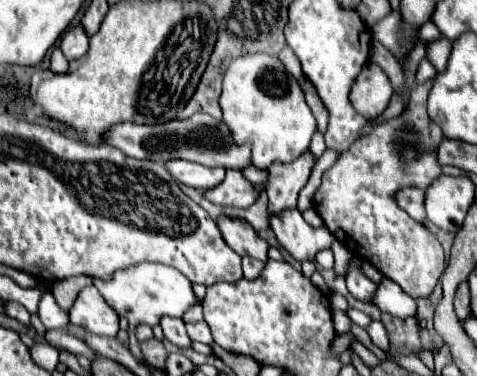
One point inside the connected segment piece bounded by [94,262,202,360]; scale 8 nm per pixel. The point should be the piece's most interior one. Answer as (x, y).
(145, 293)

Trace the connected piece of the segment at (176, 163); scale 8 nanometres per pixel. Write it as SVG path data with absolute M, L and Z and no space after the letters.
M168 160L166 168L180 184L198 188L202 192L218 186L224 180L222 168L206 168L194 162L186 162L186 160Z

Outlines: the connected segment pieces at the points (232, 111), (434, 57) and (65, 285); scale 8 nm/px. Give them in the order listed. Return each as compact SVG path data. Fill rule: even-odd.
M248 54L230 64L224 74L220 108L234 140L250 144L252 164L258 168L268 168L270 162L292 162L310 148L310 140L316 134L316 120L298 80L278 58L268 54Z
M442 38L442 40L434 40L428 44L428 58L430 62L434 64L434 68L438 72L444 72L446 70L446 64L448 64L448 58L450 58L450 50L452 50L452 42Z
M74 276L74 278L66 278L62 282L54 282L50 292L56 300L56 304L62 308L62 310L70 310L70 306L74 304L78 292L84 288L84 286L90 286L92 284L92 278L90 276Z

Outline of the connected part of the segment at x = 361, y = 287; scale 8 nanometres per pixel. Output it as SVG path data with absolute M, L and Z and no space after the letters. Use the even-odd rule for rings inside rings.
M356 264L350 268L350 274L346 274L346 286L348 286L348 292L350 292L354 298L358 298L358 300L362 300L362 302L368 302L368 304L372 304L372 298L374 298L376 288L378 288L374 282L370 282L370 278L366 278L366 276L356 268Z

